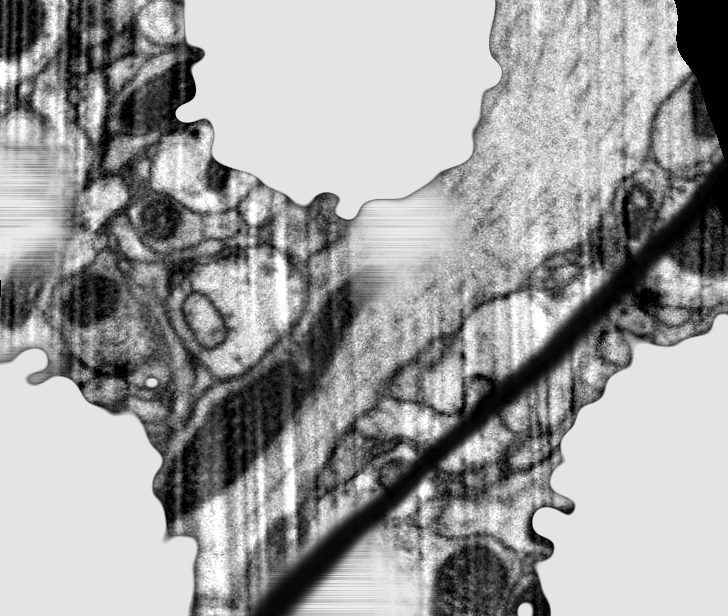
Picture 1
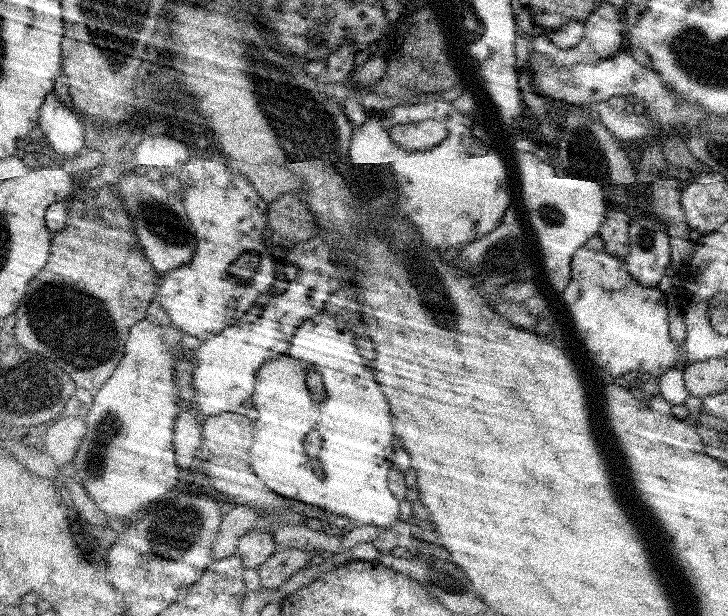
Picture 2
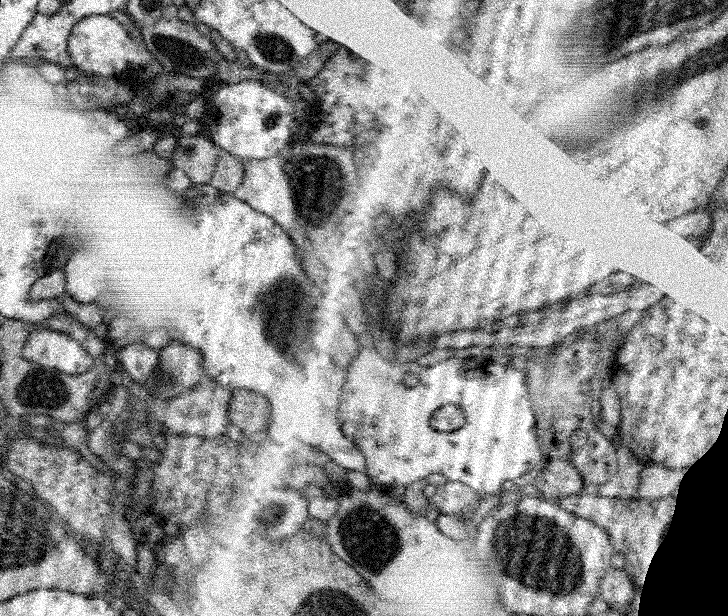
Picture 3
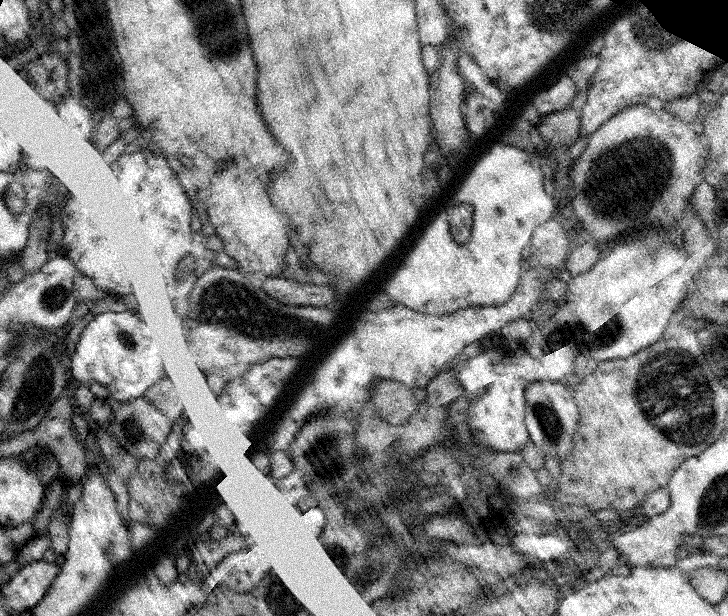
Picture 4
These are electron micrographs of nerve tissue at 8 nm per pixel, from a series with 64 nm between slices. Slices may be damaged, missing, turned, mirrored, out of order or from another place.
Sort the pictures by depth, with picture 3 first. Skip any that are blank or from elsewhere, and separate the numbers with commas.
3, 4, 2, 1

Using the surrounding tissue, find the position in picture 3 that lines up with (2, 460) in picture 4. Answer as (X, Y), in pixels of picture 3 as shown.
(122, 35)

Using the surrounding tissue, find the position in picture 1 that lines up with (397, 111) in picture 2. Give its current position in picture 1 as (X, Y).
(186, 344)

